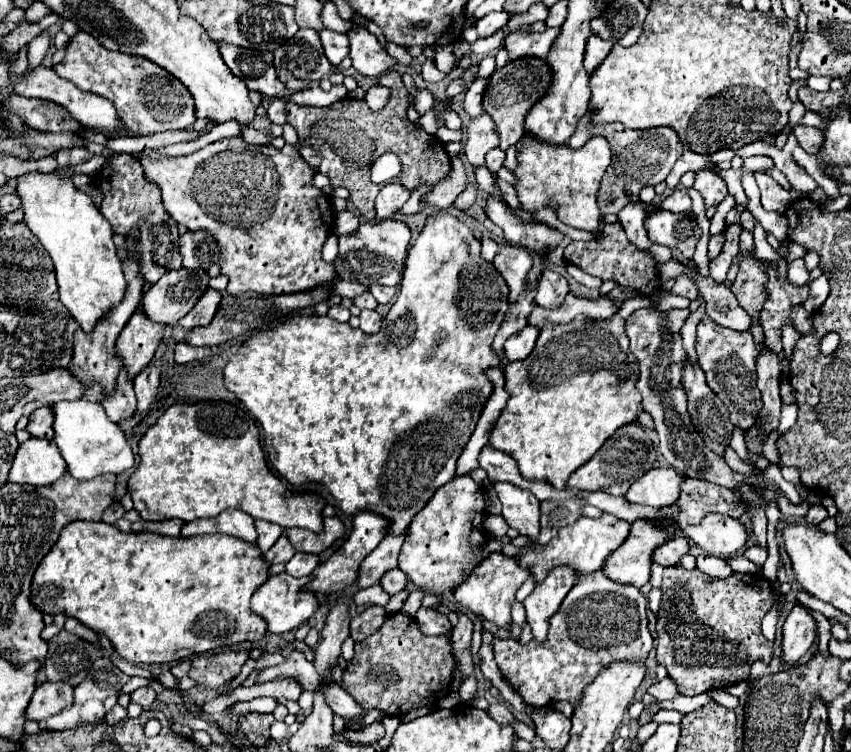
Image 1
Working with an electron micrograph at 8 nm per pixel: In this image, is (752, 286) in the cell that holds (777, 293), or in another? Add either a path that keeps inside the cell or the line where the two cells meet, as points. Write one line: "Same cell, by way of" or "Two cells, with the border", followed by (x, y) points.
Two cells, with the border (759, 309), (762, 309), (763, 301), (767, 300), (766, 291), (763, 289), (763, 285), (766, 284), (767, 280), (767, 272)

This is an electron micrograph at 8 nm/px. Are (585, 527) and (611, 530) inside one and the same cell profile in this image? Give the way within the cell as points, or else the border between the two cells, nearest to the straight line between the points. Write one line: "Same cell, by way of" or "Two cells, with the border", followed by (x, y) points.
Same cell, by way of (597, 531)

